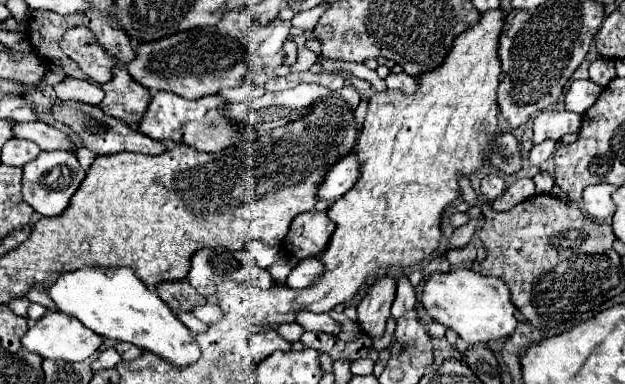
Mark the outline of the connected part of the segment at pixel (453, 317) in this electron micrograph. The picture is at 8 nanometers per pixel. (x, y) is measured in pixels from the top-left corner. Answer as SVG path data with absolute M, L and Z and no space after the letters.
M451 270L451 272L433 272L423 286L421 306L445 328L455 330L467 344L489 342L497 338L507 338L517 326L515 306L509 300L509 288L499 278L487 278L473 270Z

